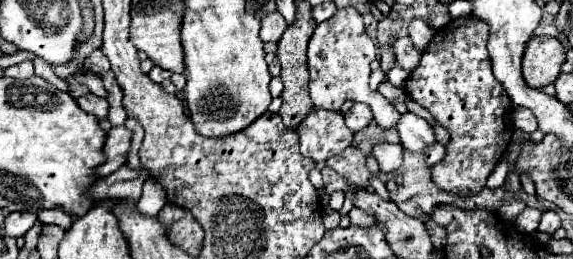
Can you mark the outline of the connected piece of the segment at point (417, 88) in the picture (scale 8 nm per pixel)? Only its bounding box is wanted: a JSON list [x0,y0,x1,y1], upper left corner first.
[405,17,515,195]

